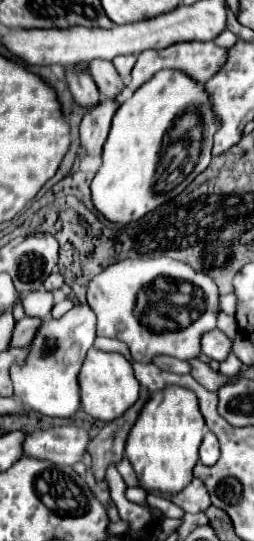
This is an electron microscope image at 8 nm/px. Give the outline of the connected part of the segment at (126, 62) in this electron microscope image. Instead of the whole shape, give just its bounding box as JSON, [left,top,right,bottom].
[112,54,136,84]

